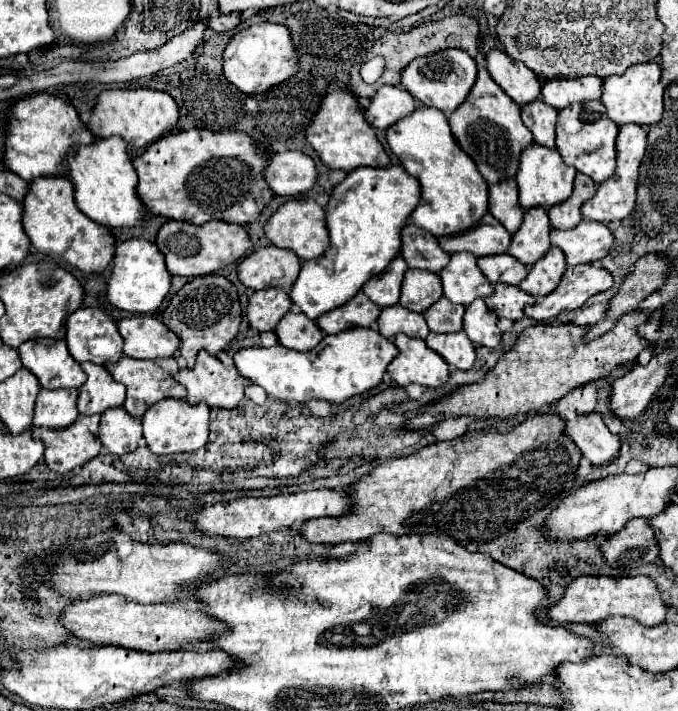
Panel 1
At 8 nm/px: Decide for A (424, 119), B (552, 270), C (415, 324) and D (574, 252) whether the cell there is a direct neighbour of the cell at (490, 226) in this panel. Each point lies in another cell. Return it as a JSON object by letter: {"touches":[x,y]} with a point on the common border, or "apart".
{"A":{"touches":[466,230]},"B":"apart","C":"apart","D":"apart"}

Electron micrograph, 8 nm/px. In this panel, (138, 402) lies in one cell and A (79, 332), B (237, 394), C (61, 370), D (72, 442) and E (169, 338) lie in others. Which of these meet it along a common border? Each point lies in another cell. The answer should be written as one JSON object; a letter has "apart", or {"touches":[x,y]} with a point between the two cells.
{"A":{"touches":[114,361]},"B":{"touches":[180,383]},"C":"apart","D":"apart","E":{"touches":[146,359]}}

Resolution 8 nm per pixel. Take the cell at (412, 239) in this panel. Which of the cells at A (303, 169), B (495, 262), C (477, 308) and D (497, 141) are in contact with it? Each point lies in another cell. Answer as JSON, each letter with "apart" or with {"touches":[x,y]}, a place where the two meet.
{"A":"apart","B":"apart","C":"apart","D":"apart"}

